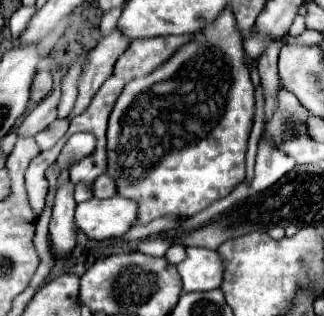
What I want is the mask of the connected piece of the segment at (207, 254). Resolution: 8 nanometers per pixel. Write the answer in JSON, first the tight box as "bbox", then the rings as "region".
{"bbox":[176,248,224,292],"region":[[[186,248],[188,258],[176,268],[182,276],[184,292],[204,292],[220,288],[224,274],[224,260],[218,252],[208,248]]]}

